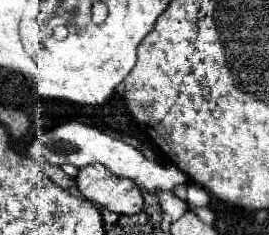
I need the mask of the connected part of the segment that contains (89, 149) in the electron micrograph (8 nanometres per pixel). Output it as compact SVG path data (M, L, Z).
M63 122L55 128L51 128L49 132L41 134L31 146L29 146L29 154L39 160L39 162L51 162L51 166L61 166L61 164L73 164L77 168L83 168L87 164L93 164L93 162L99 162L103 166L107 166L111 172L115 172L117 176L121 178L131 178L135 180L135 184L147 192L155 192L157 188L161 190L167 190L167 192L173 192L175 184L185 184L187 182L187 176L173 164L169 166L163 166L163 164L157 164L157 162L151 162L147 160L137 148L121 142L121 140L115 140L111 138L109 134L105 132L99 132L97 128L93 126L87 126L87 124L81 124L81 122Z

